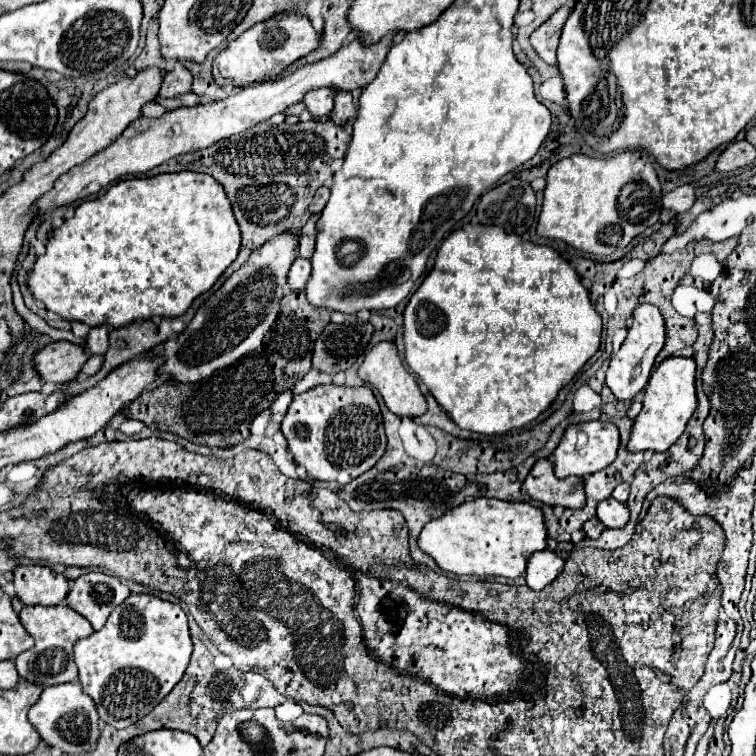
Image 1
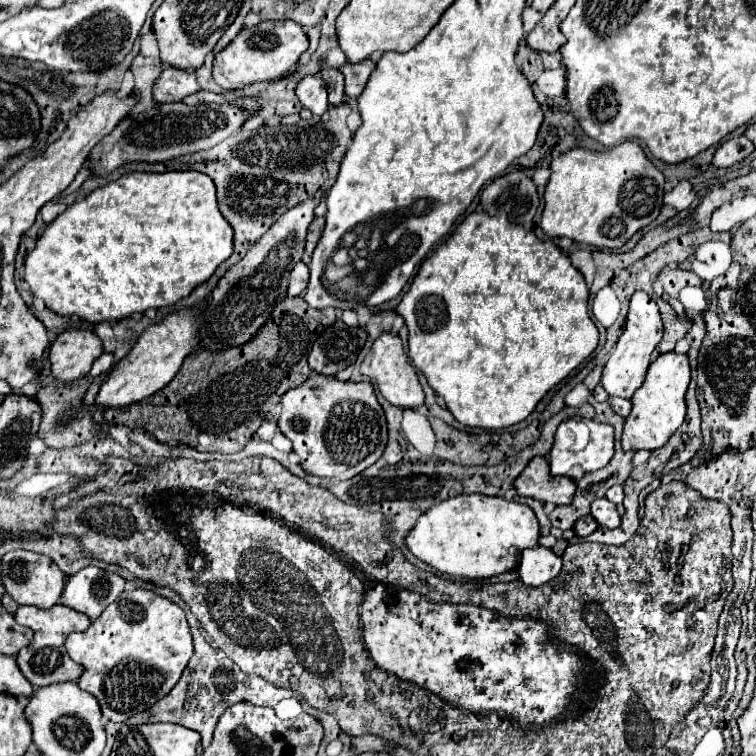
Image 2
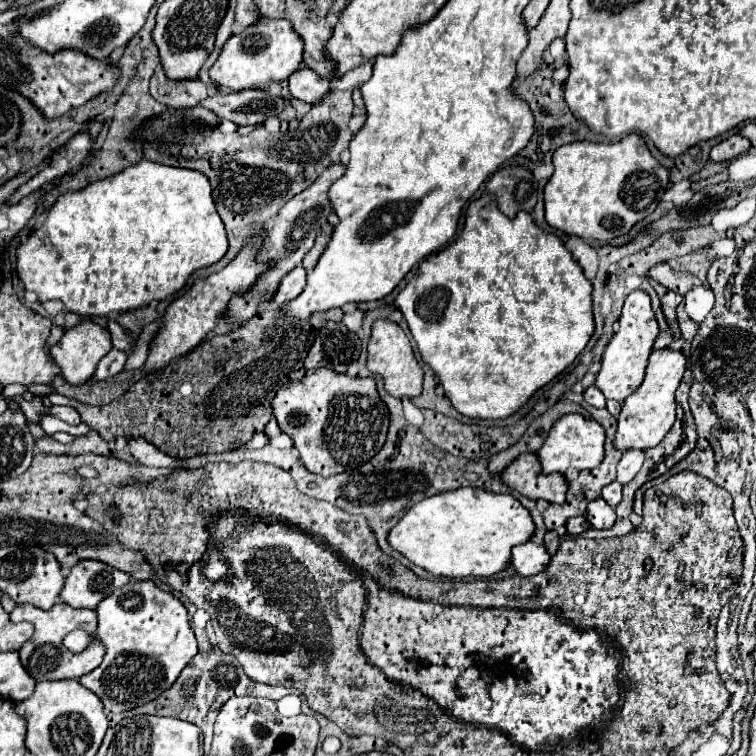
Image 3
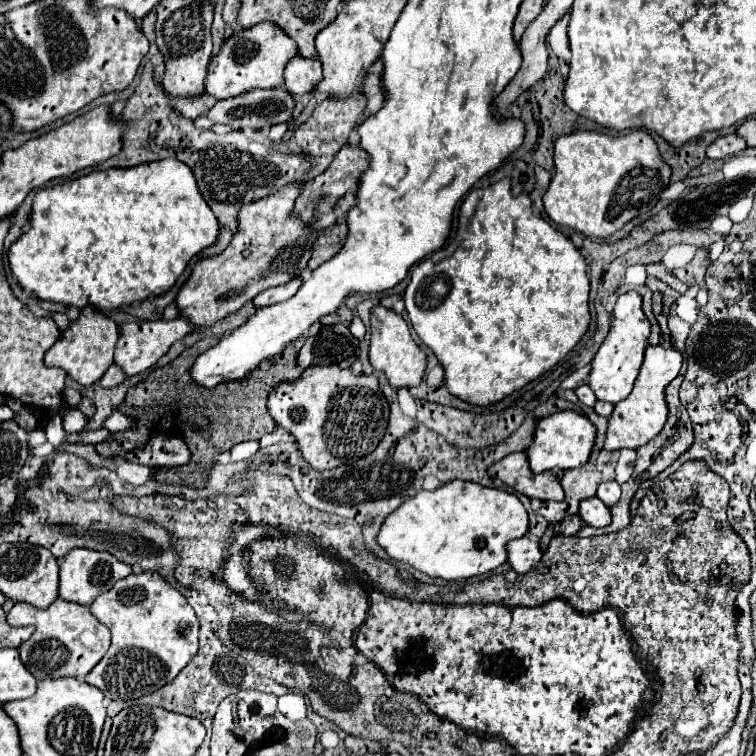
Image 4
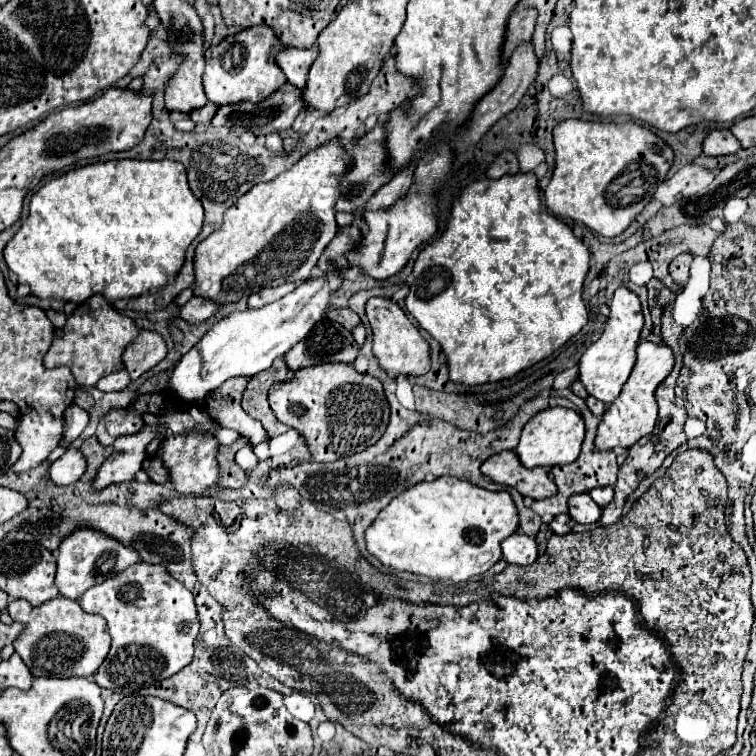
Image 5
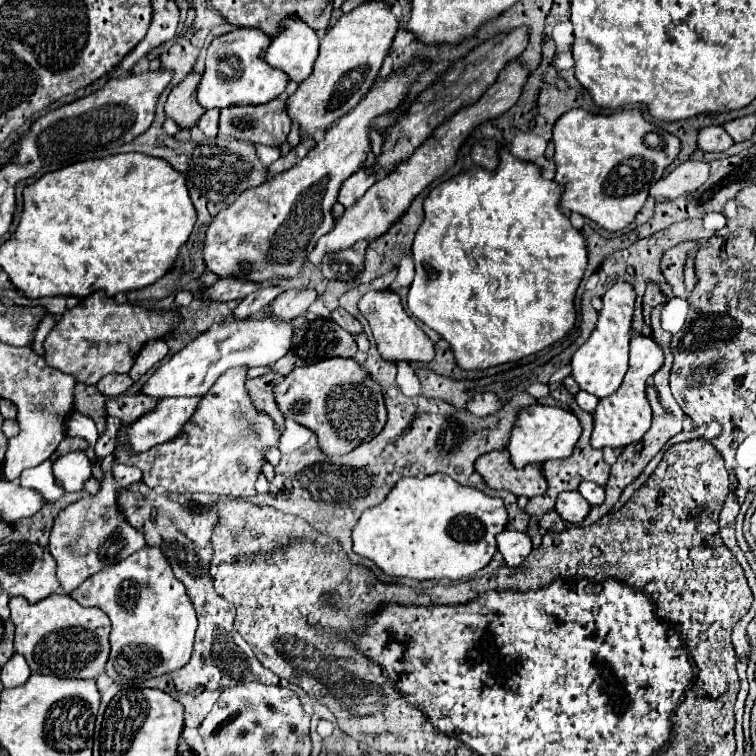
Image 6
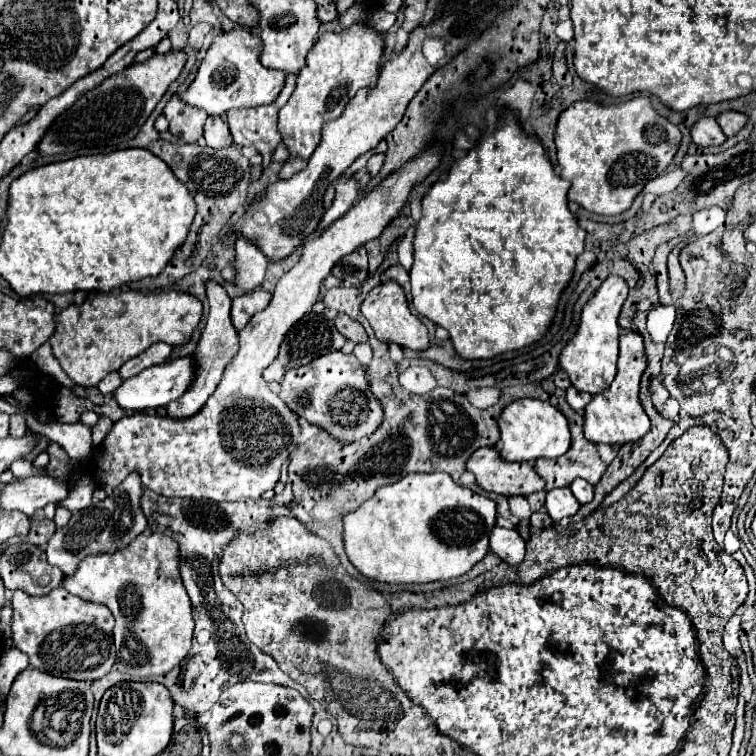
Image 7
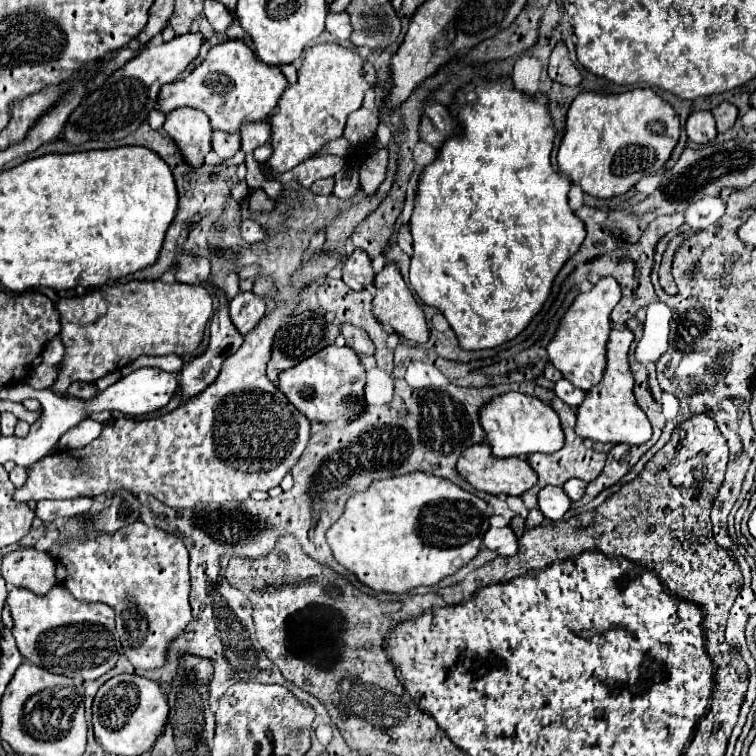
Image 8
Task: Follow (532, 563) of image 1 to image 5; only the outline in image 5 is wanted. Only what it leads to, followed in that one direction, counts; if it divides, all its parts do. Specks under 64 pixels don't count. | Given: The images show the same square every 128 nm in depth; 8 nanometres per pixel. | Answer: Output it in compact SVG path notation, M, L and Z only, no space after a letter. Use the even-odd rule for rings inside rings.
M512 534L502 542L502 556L508 564L532 564L538 558L536 540L526 534Z

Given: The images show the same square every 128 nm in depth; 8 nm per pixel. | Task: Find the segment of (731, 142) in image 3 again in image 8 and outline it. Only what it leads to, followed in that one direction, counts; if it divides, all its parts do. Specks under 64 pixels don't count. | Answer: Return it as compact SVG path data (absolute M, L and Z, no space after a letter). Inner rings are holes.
M700 110L700 112L692 112L686 120L686 132L688 138L696 144L708 144L716 138L716 122L712 112L708 110Z

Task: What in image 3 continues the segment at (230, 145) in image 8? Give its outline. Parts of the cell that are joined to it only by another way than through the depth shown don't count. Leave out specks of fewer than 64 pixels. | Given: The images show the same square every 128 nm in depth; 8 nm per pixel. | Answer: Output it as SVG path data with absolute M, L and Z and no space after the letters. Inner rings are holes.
M162 66L156 68L150 78L150 94L172 108L194 108L208 96L208 88L200 80L180 80L172 82L164 76Z

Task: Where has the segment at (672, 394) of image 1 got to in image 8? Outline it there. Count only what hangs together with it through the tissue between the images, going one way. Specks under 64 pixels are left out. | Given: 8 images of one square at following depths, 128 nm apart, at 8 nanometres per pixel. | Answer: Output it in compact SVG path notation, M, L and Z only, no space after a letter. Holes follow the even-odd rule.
M612 330L606 344L606 372L594 388L586 390L584 402L578 406L576 412L576 428L574 432L582 438L594 440L594 442L610 442L610 444L644 444L652 436L652 426L646 418L646 414L640 410L640 406L634 400L632 388L634 378L630 374L628 366L628 350L634 340L634 334L630 330Z

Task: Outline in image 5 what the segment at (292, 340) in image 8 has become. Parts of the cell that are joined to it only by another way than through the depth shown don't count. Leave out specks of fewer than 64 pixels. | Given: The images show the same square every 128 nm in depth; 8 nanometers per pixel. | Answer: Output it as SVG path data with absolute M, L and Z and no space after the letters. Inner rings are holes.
M318 322L306 340L298 342L288 354L286 364L290 370L316 366L322 362L346 362L352 364L358 356L360 346L352 334L336 322ZM233 377L224 382L214 394L206 398L206 410L224 428L234 428L248 438L252 446L268 442L268 432L264 426L248 416L241 406L243 392L251 377Z

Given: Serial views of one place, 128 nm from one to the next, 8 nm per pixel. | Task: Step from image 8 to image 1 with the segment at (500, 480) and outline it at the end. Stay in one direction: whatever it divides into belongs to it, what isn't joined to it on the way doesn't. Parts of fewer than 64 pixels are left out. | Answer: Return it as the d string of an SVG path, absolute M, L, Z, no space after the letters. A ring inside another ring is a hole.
M548 458L538 460L522 484L522 492L548 506L582 508L586 504L584 482L578 476L556 478L554 464Z

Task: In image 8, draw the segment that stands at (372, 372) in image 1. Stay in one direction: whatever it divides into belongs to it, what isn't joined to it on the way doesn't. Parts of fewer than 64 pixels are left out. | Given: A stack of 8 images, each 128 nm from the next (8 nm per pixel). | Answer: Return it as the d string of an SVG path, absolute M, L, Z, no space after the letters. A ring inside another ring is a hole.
M388 262L374 278L374 286L376 286L376 296L372 300L372 312L378 318L378 322L382 322L384 326L390 326L392 330L396 330L400 336L416 342L416 344L426 344L428 342L428 326L426 326L426 318L422 312L422 306L416 302L414 294L410 292L410 288L406 286L400 268L396 262Z

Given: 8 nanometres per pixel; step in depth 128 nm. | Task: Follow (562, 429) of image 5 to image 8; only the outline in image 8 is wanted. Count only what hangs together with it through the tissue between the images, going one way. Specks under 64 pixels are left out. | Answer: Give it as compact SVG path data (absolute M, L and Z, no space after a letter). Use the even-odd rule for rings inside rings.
M506 392L496 400L486 402L480 408L480 424L486 432L486 442L492 454L498 458L508 456L528 456L534 452L556 452L564 444L564 432L558 414L538 398L530 398L520 392Z

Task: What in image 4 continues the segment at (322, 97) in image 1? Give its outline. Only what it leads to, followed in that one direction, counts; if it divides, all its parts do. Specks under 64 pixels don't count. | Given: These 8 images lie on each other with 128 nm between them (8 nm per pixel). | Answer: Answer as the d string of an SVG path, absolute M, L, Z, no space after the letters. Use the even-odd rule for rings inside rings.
M294 56L284 68L284 78L290 94L308 94L322 80L322 64L318 58Z

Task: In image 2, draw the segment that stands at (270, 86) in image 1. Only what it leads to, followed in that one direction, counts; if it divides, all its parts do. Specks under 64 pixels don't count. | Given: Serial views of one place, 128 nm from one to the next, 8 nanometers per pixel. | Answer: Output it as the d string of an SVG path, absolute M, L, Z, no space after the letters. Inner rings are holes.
M366 58L364 62L358 62L358 64L346 62L340 68L340 72L346 76L346 94L348 94L348 98L358 98L362 94L362 90L364 90L364 86L366 86L374 68L376 68L376 64L370 58ZM184 102L160 104L154 110L134 114L124 118L96 148L90 152L92 172L110 174L120 168L124 162L166 162L170 158L200 152L216 146L230 134L238 132L240 126L248 120L248 114L238 106L228 104L200 104L188 106Z

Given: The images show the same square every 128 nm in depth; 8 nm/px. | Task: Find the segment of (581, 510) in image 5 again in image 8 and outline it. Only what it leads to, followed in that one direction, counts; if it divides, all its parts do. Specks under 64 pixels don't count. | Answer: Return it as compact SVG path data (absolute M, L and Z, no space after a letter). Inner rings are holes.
M544 486L538 492L538 510L544 514L544 518L558 522L568 508L570 500L564 496L564 490L560 486Z

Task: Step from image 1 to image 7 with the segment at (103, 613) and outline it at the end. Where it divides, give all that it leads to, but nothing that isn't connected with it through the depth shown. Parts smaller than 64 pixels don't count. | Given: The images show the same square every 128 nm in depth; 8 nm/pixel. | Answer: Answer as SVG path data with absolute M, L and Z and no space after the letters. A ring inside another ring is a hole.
M214 280L206 282L206 292L208 292L208 302L210 302L210 310L208 310L208 318L206 318L206 328L204 328L202 338L200 338L194 354L192 354L192 356L198 356L198 380L194 380L194 388L190 388L190 392L184 392L184 396L180 400L174 400L174 404L166 406L168 416L172 416L172 418L194 416L198 412L198 408L202 408L206 404L206 400L212 396L214 388L218 386L218 382L222 378L222 372L224 372L226 364L238 352L238 332L236 332L236 328L234 328L234 324L230 320L232 298ZM130 474L120 486L114 488L112 496L108 496L106 500L102 500L86 510L74 512L70 522L62 530L56 530L54 536L50 538L48 548L46 548L48 562L52 566L58 566L66 576L70 576L70 574L74 574L74 570L82 558L86 558L90 554L98 554L98 552L116 552L118 548L124 548L126 544L130 544L148 526L146 516L140 508L140 496L142 496L140 476Z

